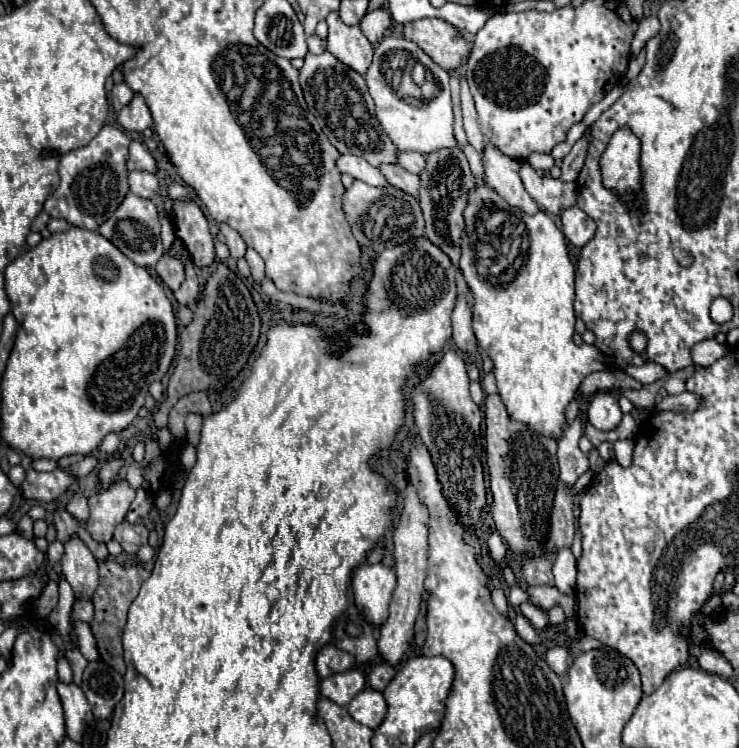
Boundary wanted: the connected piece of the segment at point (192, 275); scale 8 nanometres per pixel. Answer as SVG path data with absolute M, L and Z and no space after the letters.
M192 261L186 263L186 279L184 283L180 285L180 289L174 293L176 301L180 305L192 305L196 299L198 299L198 293L200 293L200 287L198 287L198 277L196 277L196 271L194 271L194 265Z

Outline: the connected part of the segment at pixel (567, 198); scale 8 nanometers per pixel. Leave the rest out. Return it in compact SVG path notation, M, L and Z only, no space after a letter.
M530 163L520 167L520 179L530 193L530 197L540 205L542 211L556 215L576 203L576 185L564 185L552 177L540 177Z

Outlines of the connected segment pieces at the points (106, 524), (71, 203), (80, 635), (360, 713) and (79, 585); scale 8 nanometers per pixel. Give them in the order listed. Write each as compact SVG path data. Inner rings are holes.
M120 481L110 485L106 491L92 493L88 497L90 517L86 521L86 529L92 533L92 539L100 543L108 543L112 539L114 529L124 521L134 495L136 491L130 489L126 481Z
M104 125L88 145L66 153L58 167L60 185L44 203L44 211L50 217L66 219L76 227L98 229L128 195L128 145L130 137L122 129Z
M76 621L72 623L77 636L79 649L87 661L95 661L99 658L95 638L88 623Z
M364 689L348 705L348 713L362 725L376 729L386 715L386 701L380 691Z
M78 539L64 543L66 553L62 557L62 575L70 583L76 599L92 599L98 587L98 563L90 549Z

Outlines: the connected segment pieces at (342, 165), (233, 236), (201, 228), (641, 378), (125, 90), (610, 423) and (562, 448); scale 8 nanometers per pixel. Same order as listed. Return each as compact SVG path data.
M342 153L336 161L336 167L342 171L342 173L348 173L368 185L388 185L388 181L384 181L382 173L372 167L368 161L364 161L362 157L358 155L350 155L350 153Z
M226 223L220 225L220 231L222 231L224 237L226 237L226 245L228 245L228 249L230 249L230 255L232 255L234 259L244 257L244 253L246 253L246 243L242 241L242 237L240 237L232 227L228 227Z
M176 201L176 237L184 241L186 249L190 251L190 257L196 267L206 267L214 263L214 239L208 229L208 221L200 207L192 201Z
M646 363L643 366L628 366L624 370L628 375L636 379L642 384L650 384L656 381L656 379L660 379L660 377L664 377L664 369L660 367L660 365L656 365L656 363Z
M118 83L112 89L112 109L118 113L124 105L128 105L128 101L132 99L132 91L126 83Z
M596 393L590 407L588 407L588 421L600 429L600 431L612 431L623 413L620 411L620 405L612 393Z
M582 411L568 425L564 437L558 439L558 465L560 479L564 483L574 483L580 475L584 475L590 469L588 457L578 447L580 435L582 435Z

